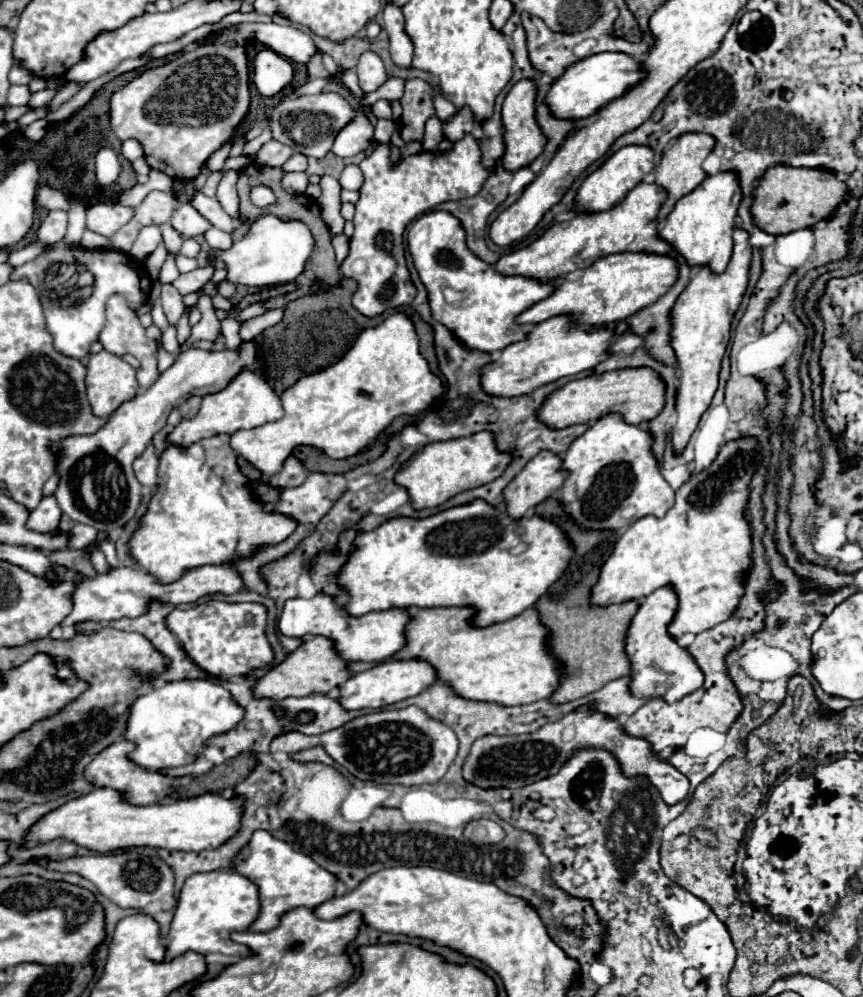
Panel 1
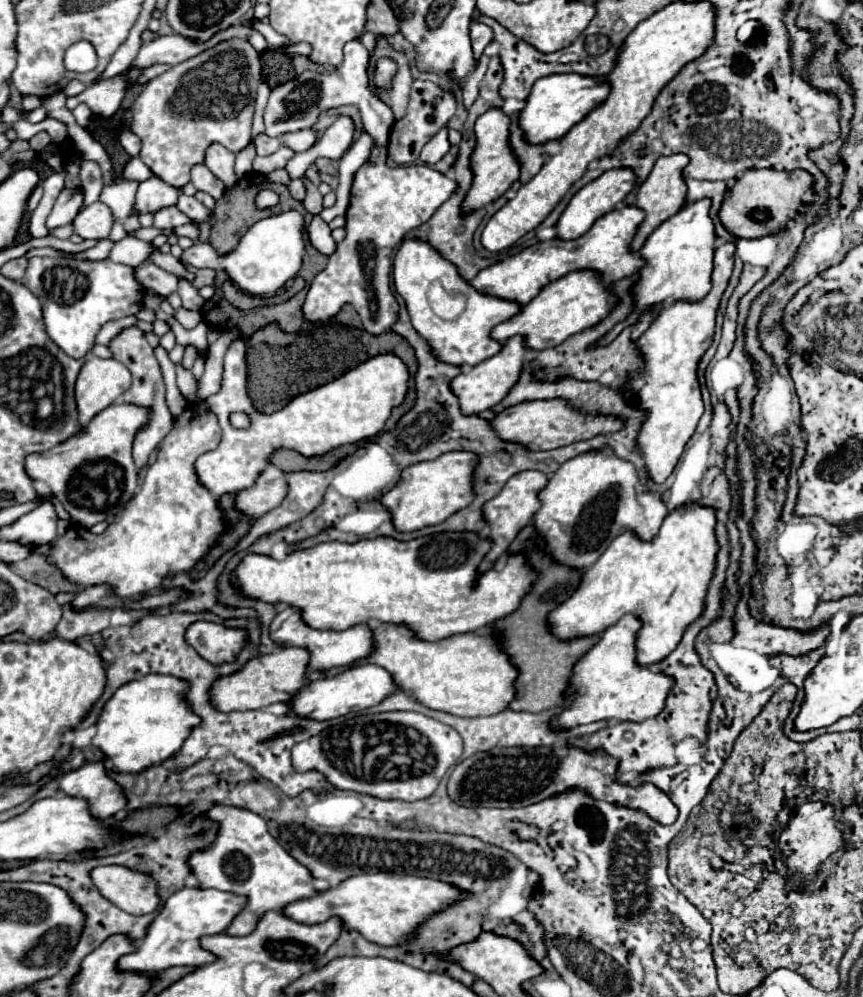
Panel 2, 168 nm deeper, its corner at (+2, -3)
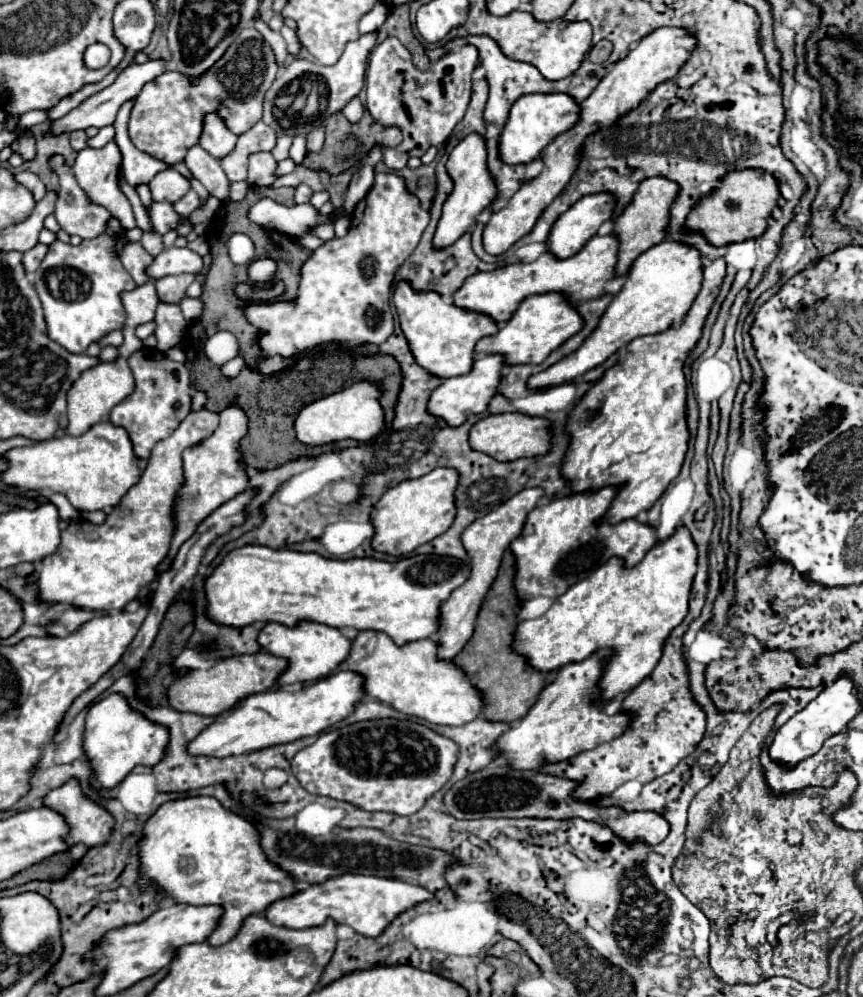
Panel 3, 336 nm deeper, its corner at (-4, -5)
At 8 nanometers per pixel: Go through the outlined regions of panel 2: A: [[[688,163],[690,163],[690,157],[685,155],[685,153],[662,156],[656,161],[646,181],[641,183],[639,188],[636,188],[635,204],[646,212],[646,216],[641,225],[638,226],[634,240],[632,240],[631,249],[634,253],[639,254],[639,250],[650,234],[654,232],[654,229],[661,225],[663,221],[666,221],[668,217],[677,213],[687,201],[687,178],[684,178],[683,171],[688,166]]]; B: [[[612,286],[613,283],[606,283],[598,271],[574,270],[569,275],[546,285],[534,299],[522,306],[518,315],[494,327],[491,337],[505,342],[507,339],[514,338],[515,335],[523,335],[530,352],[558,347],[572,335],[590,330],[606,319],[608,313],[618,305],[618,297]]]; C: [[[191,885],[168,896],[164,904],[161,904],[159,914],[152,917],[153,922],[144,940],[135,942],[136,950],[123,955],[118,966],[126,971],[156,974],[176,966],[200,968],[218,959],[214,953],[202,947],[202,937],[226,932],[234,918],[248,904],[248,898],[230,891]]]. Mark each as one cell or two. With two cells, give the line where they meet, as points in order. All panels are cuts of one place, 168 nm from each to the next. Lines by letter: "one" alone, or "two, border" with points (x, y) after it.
A: one
B: one
C: one

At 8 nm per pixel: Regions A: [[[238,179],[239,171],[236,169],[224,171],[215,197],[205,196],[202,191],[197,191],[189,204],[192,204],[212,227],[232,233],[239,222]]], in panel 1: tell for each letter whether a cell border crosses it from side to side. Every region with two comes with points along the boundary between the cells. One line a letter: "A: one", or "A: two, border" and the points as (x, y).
A: two, border (215, 197), (220, 207), (236, 222)

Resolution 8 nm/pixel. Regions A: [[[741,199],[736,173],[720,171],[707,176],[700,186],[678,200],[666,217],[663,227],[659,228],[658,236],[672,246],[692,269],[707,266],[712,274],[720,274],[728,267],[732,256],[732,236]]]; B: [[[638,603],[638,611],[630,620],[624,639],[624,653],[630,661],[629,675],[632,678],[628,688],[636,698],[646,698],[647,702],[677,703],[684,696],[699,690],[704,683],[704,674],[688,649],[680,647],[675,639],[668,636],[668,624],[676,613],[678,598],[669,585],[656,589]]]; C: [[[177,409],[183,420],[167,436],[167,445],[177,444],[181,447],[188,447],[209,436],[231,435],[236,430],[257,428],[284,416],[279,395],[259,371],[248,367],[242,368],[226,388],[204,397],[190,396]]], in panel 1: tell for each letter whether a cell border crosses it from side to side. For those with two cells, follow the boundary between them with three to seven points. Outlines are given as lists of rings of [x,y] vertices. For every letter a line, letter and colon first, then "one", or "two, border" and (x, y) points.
A: one
B: one
C: two, border (201, 397), (198, 411), (191, 418), (183, 419)

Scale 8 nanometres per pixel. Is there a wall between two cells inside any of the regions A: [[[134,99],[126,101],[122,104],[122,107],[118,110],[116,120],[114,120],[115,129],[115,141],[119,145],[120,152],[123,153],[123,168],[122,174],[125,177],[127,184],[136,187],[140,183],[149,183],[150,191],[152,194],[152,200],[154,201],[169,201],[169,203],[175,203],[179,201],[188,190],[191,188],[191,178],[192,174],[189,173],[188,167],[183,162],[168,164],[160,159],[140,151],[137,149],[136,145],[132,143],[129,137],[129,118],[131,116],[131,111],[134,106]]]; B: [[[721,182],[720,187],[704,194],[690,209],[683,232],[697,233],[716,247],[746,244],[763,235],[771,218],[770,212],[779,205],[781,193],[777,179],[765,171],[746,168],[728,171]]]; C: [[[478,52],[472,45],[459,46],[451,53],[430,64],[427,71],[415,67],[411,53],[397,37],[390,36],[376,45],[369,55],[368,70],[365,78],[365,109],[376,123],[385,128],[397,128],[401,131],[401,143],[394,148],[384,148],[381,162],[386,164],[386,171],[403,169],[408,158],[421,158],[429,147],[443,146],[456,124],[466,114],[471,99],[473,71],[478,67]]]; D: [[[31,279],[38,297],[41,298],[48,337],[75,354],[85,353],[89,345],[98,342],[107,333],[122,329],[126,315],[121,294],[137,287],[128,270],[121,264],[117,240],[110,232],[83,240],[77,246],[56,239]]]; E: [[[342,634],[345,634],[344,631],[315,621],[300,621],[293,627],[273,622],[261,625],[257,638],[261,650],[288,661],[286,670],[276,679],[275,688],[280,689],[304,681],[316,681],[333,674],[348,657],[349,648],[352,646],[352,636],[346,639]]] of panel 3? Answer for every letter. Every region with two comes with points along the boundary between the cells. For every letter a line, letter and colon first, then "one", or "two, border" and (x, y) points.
A: two, border (190, 180), (175, 168), (168, 167), (160, 170), (149, 182)
B: one
C: one
D: one
E: one

